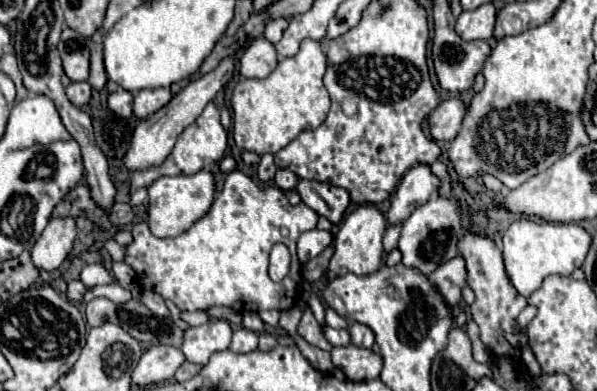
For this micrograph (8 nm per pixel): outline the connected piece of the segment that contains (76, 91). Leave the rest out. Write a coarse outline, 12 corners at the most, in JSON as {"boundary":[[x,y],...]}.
{"boundary":[[72,82],[66,96],[74,106],[90,100],[88,82]]}

